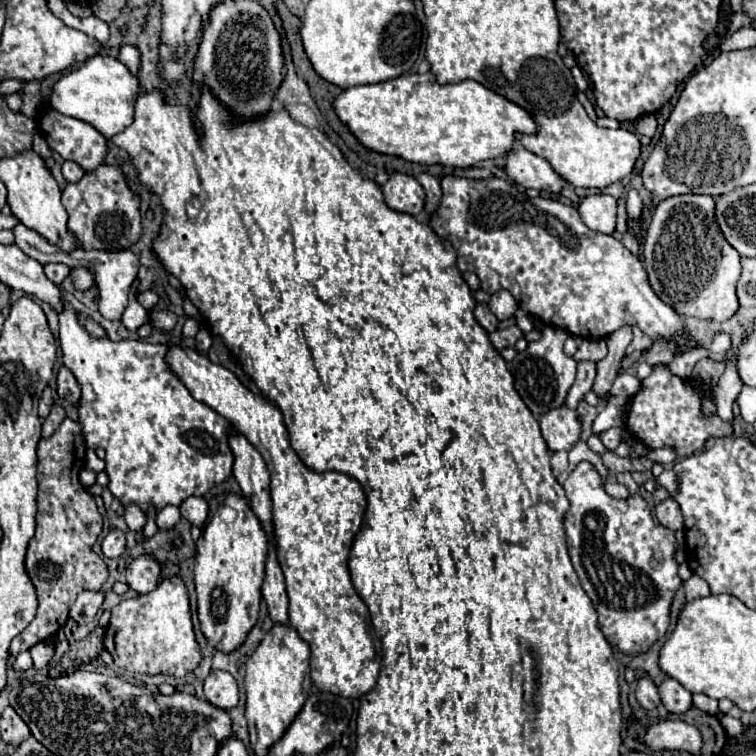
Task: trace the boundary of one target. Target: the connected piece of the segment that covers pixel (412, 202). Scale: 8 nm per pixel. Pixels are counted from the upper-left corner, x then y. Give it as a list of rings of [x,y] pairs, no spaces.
[[[393,173],[389,181],[383,185],[383,195],[387,207],[407,213],[407,215],[419,215],[425,207],[425,191],[415,181],[415,177]]]

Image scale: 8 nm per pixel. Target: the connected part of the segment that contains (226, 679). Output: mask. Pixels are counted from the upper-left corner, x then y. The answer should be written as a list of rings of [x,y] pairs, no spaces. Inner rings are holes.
[[[211,671],[203,683],[203,693],[209,703],[221,709],[233,709],[239,703],[237,681],[227,671]]]

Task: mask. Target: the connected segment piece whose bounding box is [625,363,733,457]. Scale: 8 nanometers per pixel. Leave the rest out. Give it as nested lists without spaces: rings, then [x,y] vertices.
[[[663,363],[653,365],[647,379],[641,381],[641,389],[631,397],[631,409],[627,413],[627,431],[649,449],[673,449],[679,457],[701,453],[709,439],[731,437],[733,421],[723,421],[717,413],[703,413],[701,395],[693,389],[693,383],[685,377],[673,375]]]

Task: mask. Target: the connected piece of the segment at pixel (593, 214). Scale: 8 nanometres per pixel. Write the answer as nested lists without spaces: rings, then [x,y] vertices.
[[[591,195],[581,199],[577,207],[585,225],[593,231],[613,235],[615,219],[617,219],[617,201],[609,195]]]

